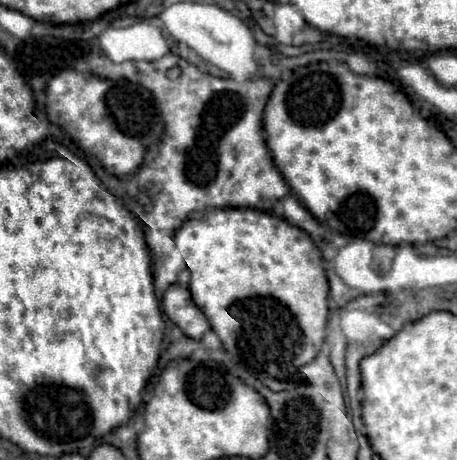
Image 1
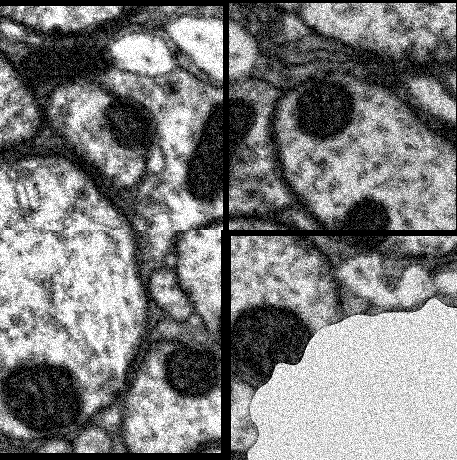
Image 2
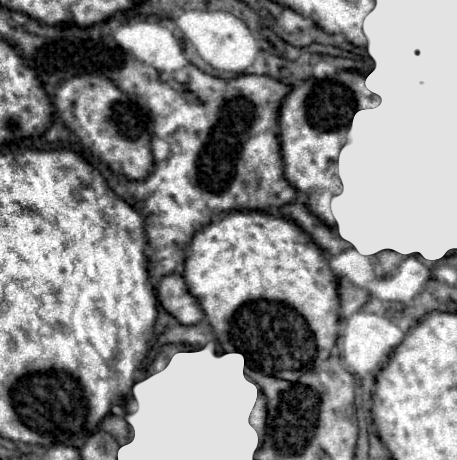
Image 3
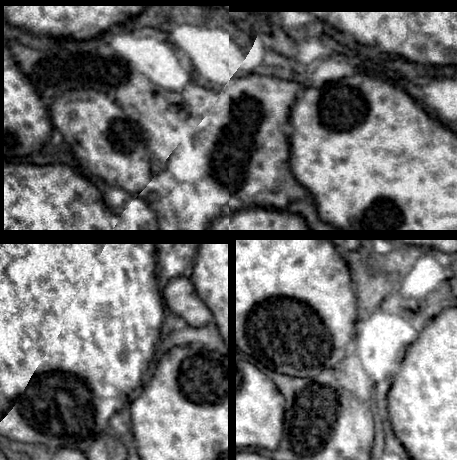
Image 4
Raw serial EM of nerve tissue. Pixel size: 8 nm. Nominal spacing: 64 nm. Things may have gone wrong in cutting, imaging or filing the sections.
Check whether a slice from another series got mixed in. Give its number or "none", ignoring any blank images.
none

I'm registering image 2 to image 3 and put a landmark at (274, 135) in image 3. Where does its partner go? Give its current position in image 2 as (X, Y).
(272, 138)

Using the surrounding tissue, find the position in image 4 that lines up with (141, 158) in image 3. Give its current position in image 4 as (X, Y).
(137, 174)

